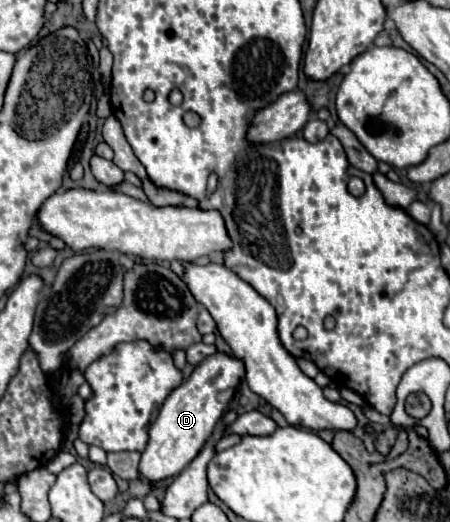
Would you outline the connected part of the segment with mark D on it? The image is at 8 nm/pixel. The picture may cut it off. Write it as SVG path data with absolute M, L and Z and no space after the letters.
M213 353L209 357L205 357L195 369L193 373L189 375L187 381L183 381L169 397L167 401L163 403L157 419L153 421L151 429L149 429L149 443L141 455L141 465L139 465L139 471L141 475L147 479L147 481L159 481L159 479L165 479L165 477L173 477L177 475L179 471L183 471L193 459L195 455L201 451L201 447L207 443L207 439L211 437L215 425L219 423L221 415L225 413L235 389L241 385L245 377L245 365L241 363L241 359L233 357L233 355L227 355L227 353Z

